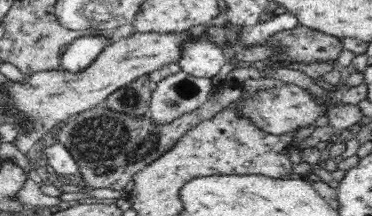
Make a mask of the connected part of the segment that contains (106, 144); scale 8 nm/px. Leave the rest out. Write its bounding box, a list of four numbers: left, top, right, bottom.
[56,84,244,187]

